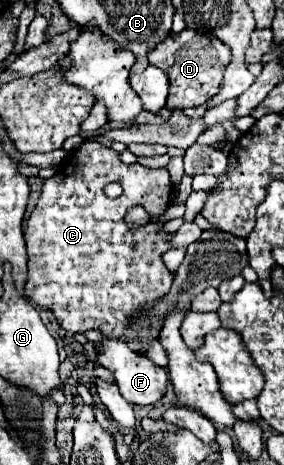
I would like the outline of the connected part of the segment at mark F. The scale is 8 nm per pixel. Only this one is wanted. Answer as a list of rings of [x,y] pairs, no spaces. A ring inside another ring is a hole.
[[[104,338],[104,342],[100,344],[100,350],[98,350],[98,362],[114,374],[120,394],[130,404],[138,404],[138,406],[156,404],[168,390],[168,372],[164,368],[156,366],[148,356],[132,352],[128,346],[124,346],[124,340]]]

